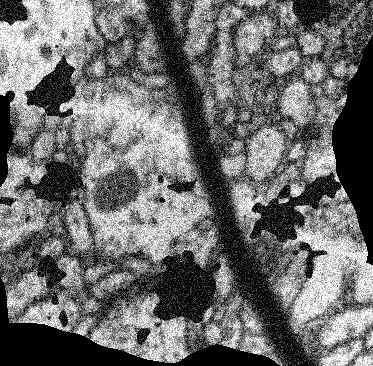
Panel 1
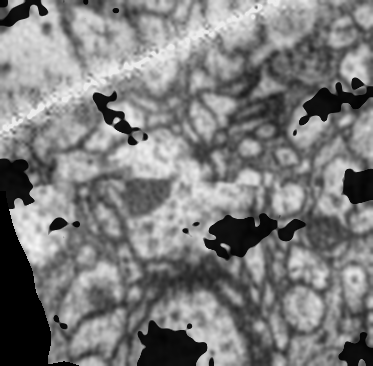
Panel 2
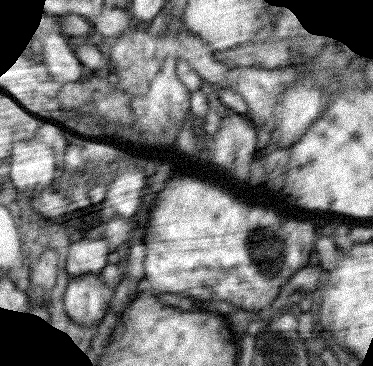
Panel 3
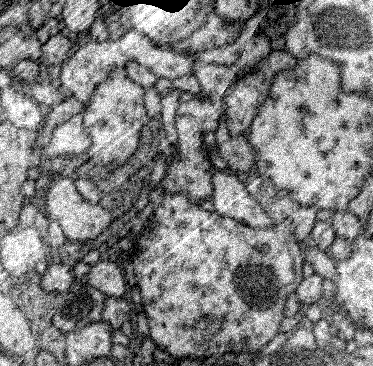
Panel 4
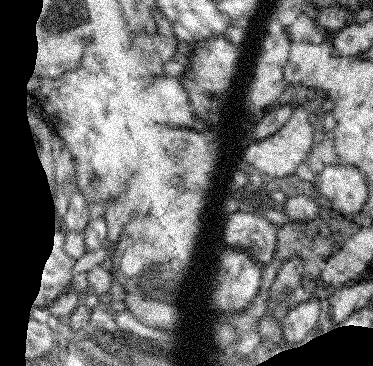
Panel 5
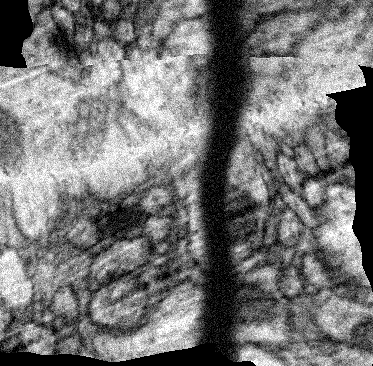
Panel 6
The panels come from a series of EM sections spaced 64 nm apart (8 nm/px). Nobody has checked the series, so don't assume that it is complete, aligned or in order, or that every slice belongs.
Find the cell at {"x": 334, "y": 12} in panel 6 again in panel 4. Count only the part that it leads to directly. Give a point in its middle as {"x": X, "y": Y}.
{"x": 245, "y": 97}

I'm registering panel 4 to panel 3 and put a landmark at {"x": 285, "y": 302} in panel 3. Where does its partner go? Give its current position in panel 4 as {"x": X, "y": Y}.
{"x": 291, "y": 322}

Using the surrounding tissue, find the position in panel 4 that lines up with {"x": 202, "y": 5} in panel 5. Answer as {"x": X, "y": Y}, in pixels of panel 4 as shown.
{"x": 213, "y": 69}

